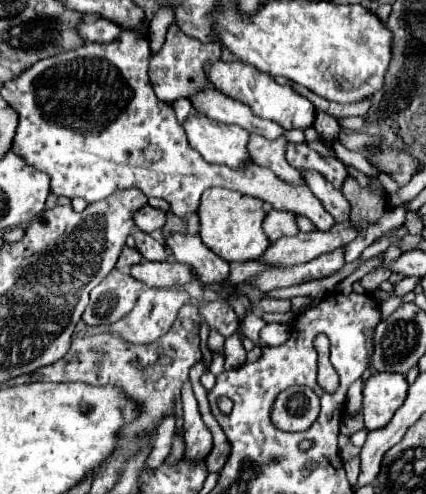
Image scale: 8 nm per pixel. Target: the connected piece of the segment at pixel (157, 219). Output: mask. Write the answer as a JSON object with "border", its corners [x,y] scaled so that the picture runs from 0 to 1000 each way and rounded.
{"border":[[[340,415],[336,423],[326,423],[317,431],[317,455],[322,455],[322,464],[331,464],[340,472],[359,472],[359,468],[378,464],[387,455],[387,447],[392,447],[387,427],[364,423],[354,415]]]}

